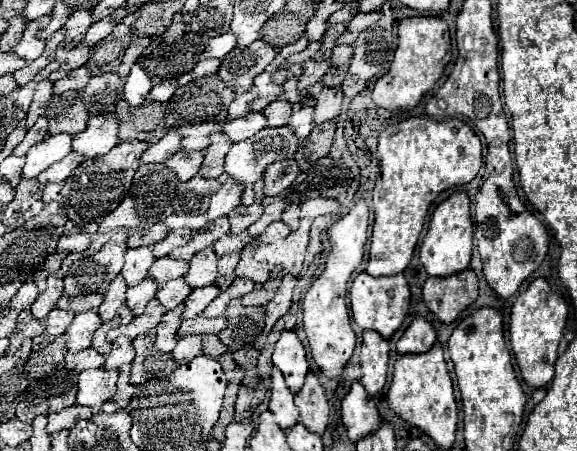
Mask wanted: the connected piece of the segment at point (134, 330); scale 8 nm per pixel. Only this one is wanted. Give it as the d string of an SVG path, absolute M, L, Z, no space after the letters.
M152 299L152 301L148 303L146 311L144 311L140 317L136 317L136 319L134 319L132 323L128 323L128 325L120 325L120 327L116 329L116 333L128 335L130 339L134 339L134 337L138 337L140 333L144 333L144 331L156 327L156 325L162 321L162 315L164 315L164 313L166 313L166 309L160 307L160 303L158 303L156 299Z

